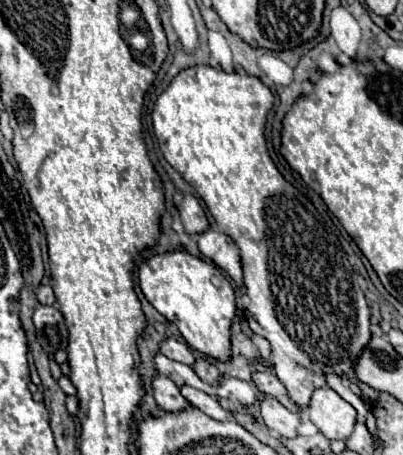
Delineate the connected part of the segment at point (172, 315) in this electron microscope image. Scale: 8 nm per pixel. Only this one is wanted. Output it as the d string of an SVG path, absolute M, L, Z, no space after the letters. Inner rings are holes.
M189 251L157 253L139 263L139 285L147 301L169 323L175 323L187 345L219 361L229 359L231 321L235 317L235 293L219 267L207 263Z

